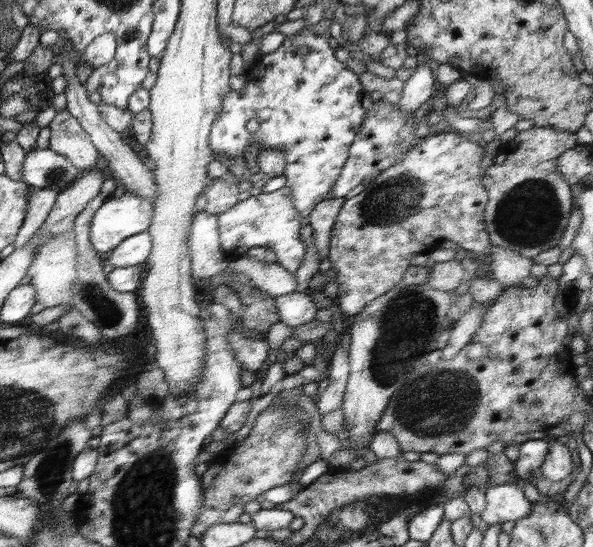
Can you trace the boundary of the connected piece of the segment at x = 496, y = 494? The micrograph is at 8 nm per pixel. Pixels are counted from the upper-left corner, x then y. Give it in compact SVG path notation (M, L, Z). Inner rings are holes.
M518 483L492 485L484 493L487 505L481 513L481 517L488 525L508 522L508 520L514 522L528 516L532 512L533 502L524 496L523 490Z

